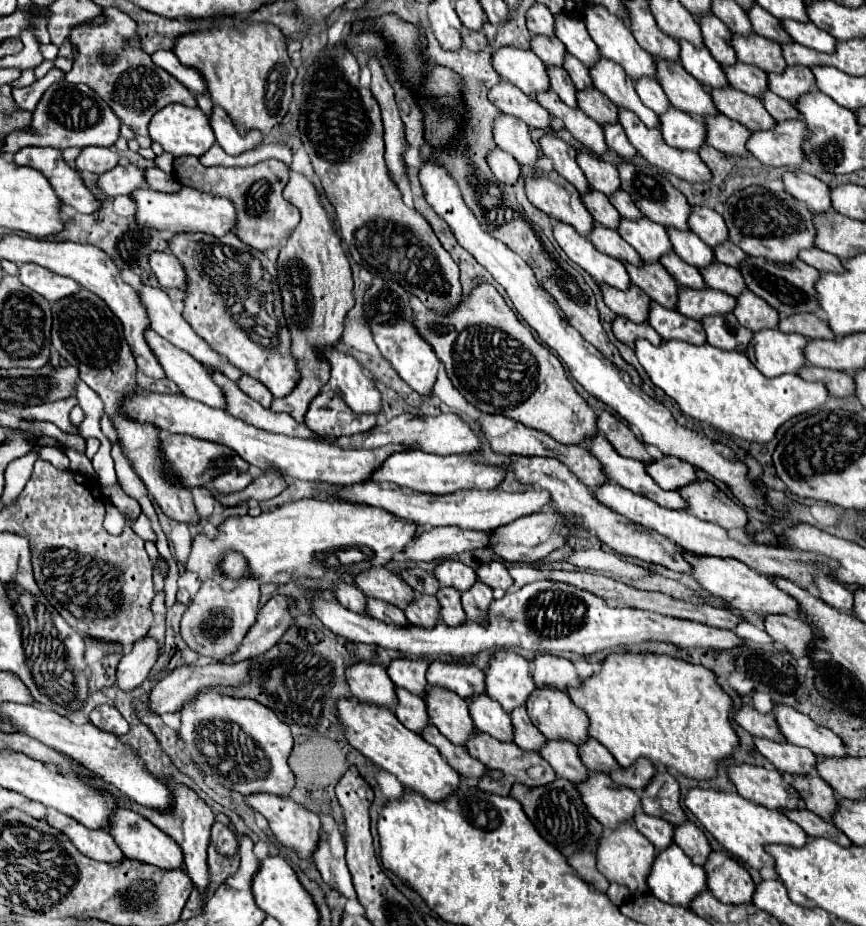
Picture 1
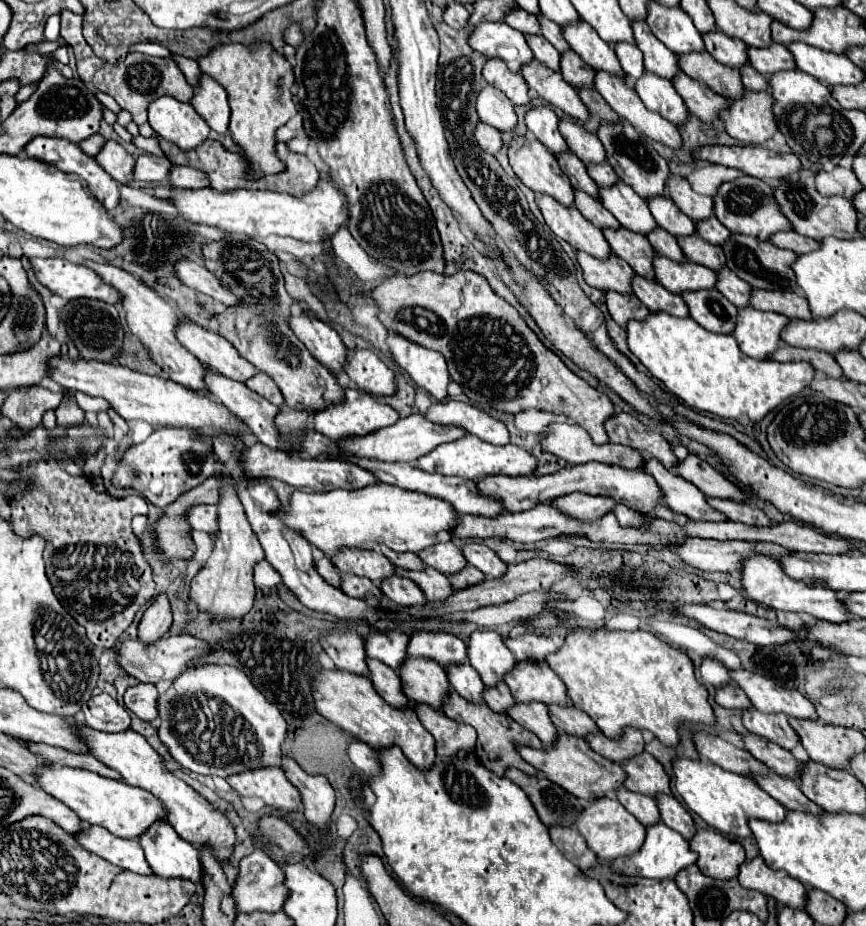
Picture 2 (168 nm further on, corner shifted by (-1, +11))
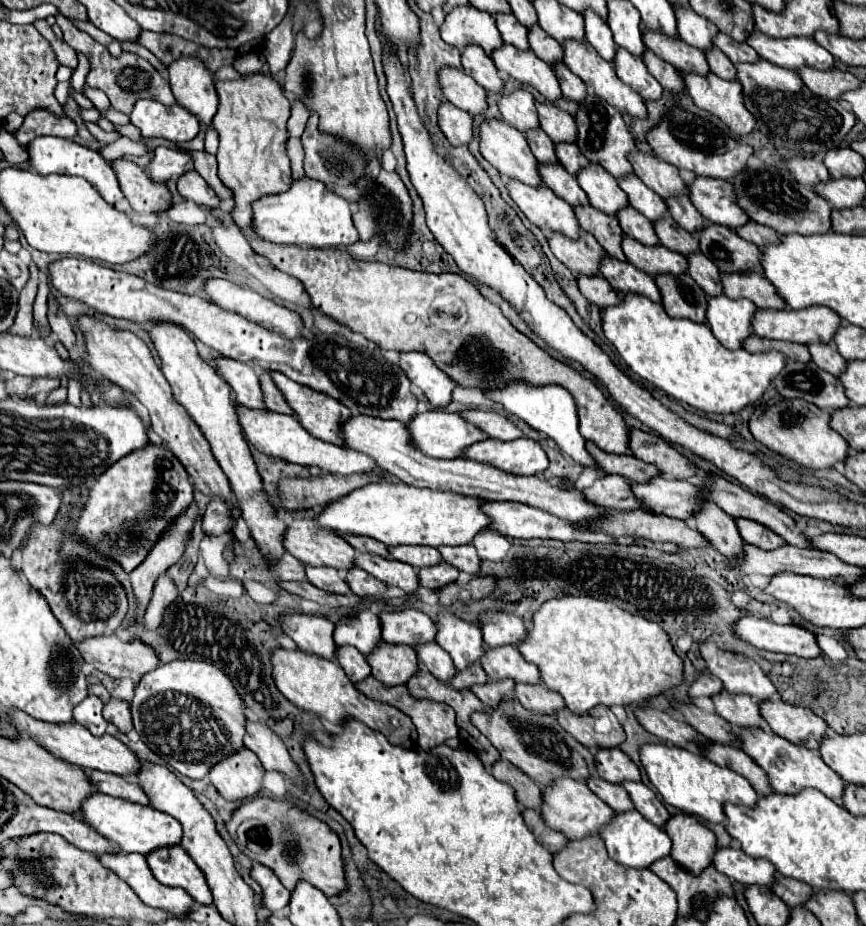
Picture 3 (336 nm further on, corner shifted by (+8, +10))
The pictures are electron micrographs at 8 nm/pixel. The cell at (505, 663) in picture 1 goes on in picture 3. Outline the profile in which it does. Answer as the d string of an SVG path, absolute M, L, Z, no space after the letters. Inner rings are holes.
M444 612L438 620L436 642L452 656L458 670L468 670L486 654L482 630L450 612Z

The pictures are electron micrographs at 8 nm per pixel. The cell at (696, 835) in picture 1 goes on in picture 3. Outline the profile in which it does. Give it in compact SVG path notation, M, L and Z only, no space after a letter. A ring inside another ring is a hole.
M624 782L622 784L626 788L626 792L630 794L636 810L650 820L656 826L664 826L670 820L670 812L666 810L666 806L656 798L656 794L642 782Z

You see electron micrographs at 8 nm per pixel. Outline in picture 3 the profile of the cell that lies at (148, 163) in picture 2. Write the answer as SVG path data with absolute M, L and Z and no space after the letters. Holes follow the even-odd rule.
M158 146L154 150L154 156L152 156L150 164L146 166L146 172L154 182L166 182L172 176L182 176L184 172L188 172L192 168L194 166L192 166L188 154Z

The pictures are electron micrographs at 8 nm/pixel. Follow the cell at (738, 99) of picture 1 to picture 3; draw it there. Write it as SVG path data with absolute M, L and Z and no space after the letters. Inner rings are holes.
M644 32L644 44L658 58L662 58L668 64L672 64L676 70L682 70L686 74L700 74L700 76L710 74L706 54L702 50L698 50L698 48L686 46L682 40L670 42L670 38L666 38L662 34Z

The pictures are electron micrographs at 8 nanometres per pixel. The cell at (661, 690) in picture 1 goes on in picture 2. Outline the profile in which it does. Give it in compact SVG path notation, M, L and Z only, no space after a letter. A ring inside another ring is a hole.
M571 629L565 643L547 659L549 667L561 677L567 687L567 695L575 707L583 709L597 727L611 739L623 733L623 727L643 727L651 731L663 745L677 745L677 723L693 721L713 725L715 715L707 703L707 689L695 679L693 661L685 651L671 647L649 631L609 631L609 629Z

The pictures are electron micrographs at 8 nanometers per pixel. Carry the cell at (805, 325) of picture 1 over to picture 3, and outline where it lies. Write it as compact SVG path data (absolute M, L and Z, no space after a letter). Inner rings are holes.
M746 272L746 274L722 274L724 294L728 298L748 298L758 308L772 308L772 310L784 310L786 302L778 294L778 290L760 274Z

